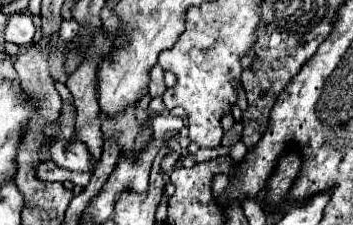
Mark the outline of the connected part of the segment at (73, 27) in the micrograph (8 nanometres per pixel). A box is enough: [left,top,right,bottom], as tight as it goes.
[59,20,79,42]

